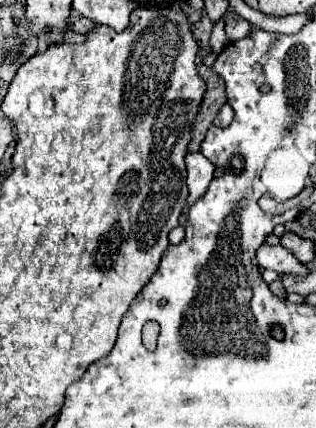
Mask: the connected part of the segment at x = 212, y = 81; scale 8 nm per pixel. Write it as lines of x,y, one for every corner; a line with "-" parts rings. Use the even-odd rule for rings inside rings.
198,48
198,60
196,60
198,72
200,76
206,80
206,96
202,100
202,108
198,112
198,120
194,120
192,126
192,140
190,140
190,152
198,152
208,128
212,126
212,120
216,118
218,110
226,104
226,88
224,88
224,80
220,80
210,66
206,66
202,62
202,48

